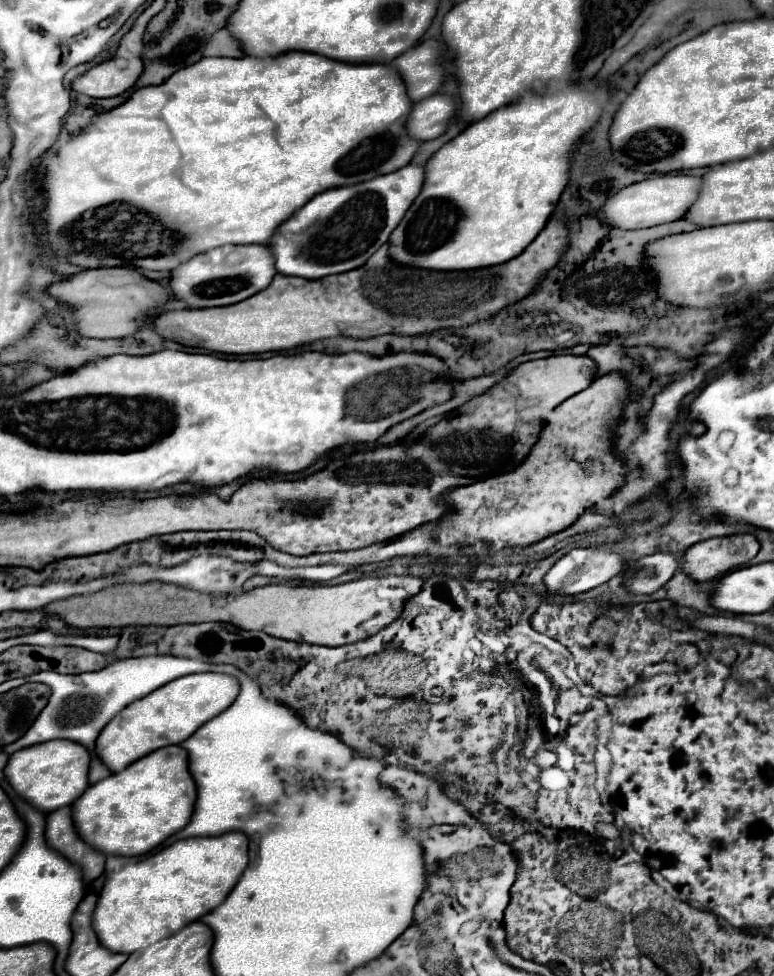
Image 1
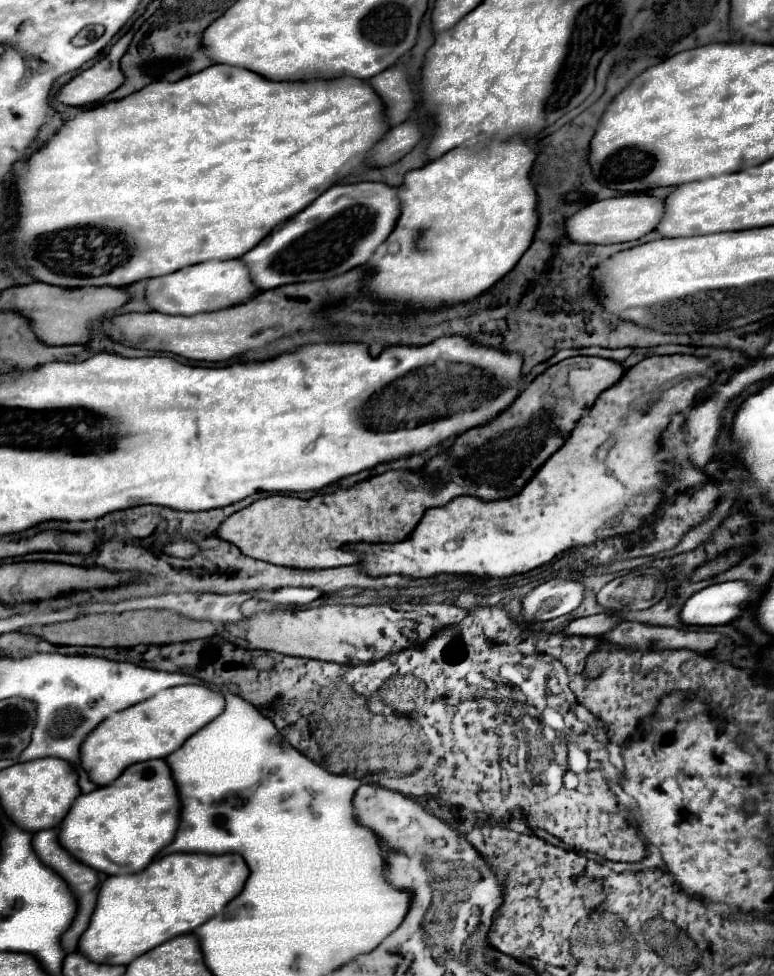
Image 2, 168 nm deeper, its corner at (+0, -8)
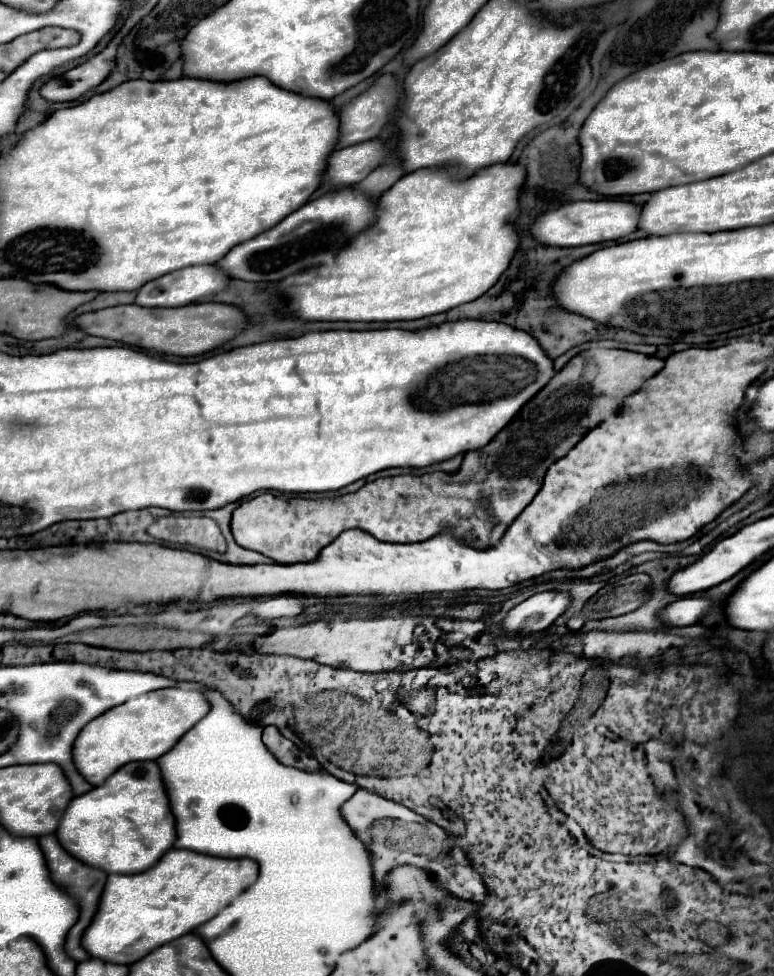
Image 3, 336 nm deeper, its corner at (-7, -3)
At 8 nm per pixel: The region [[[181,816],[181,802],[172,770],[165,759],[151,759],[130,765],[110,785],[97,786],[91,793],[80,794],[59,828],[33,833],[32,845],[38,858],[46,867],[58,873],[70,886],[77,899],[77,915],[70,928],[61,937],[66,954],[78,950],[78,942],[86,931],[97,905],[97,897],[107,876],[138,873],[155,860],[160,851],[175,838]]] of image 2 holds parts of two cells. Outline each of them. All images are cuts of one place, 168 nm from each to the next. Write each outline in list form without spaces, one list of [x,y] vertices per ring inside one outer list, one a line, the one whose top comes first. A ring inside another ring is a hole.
[[[165,759],[130,765],[110,785],[80,794],[59,825],[59,841],[78,861],[106,876],[138,873],[175,838],[181,802]]]
[[[59,828],[46,829],[42,832],[33,833],[32,845],[34,851],[38,854],[38,858],[46,867],[50,867],[53,871],[58,873],[62,880],[70,886],[71,893],[77,899],[77,915],[73,919],[70,928],[61,937],[61,942],[66,954],[73,953],[78,950],[78,942],[82,933],[86,931],[87,925],[90,922],[91,915],[97,905],[97,897],[103,882],[107,879],[106,874],[91,869],[90,866],[78,861],[74,858],[69,850],[63,849],[61,841],[59,841]]]

